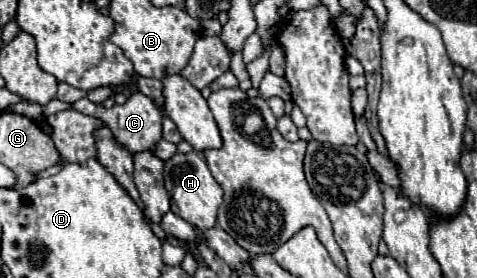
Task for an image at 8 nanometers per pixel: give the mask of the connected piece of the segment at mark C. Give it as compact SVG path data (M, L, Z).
M135 91L123 105L113 105L111 109L105 109L105 107L99 107L99 105L93 105L87 97L79 99L77 103L73 103L73 109L85 113L85 115L97 115L99 119L103 119L107 123L107 127L113 131L115 139L121 141L121 145L131 151L131 153L137 153L137 151L153 151L157 141L161 139L161 111L157 109L157 105L153 103L153 99L149 99L147 95Z

